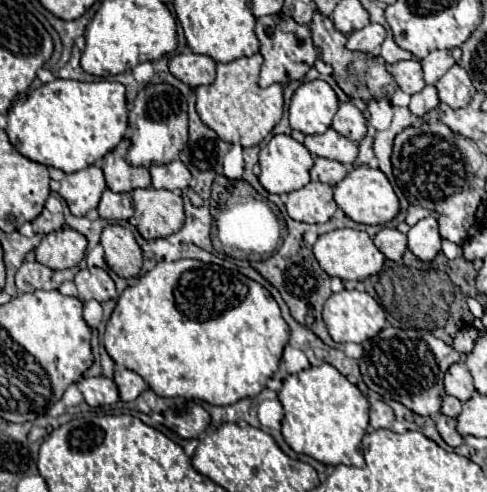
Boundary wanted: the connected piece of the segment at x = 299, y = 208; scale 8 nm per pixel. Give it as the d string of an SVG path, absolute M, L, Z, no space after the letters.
M308 182L304 188L294 190L286 198L286 210L292 220L306 224L324 224L336 212L332 186L322 182Z

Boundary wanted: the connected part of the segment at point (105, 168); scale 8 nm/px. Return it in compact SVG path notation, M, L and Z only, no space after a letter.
M122 140L118 148L108 152L98 166L104 172L106 184L112 192L132 192L134 188L148 188L150 186L150 174L146 168L136 168L126 162L126 152L130 148L130 140Z

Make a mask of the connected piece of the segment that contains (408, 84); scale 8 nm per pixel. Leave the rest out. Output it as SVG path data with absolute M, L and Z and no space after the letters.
M418 60L398 62L398 64L390 66L390 74L394 76L398 86L406 94L416 94L416 92L420 92L426 86L426 82L422 78L422 66L420 66Z

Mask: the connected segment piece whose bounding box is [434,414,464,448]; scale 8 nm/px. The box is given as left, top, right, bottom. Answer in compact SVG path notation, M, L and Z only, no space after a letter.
M438 414L438 416L434 418L434 422L436 422L436 428L438 428L442 440L444 440L448 446L456 448L456 446L464 444L464 438L456 432L456 420L454 420L454 418L448 418L448 416L444 416L444 414Z

